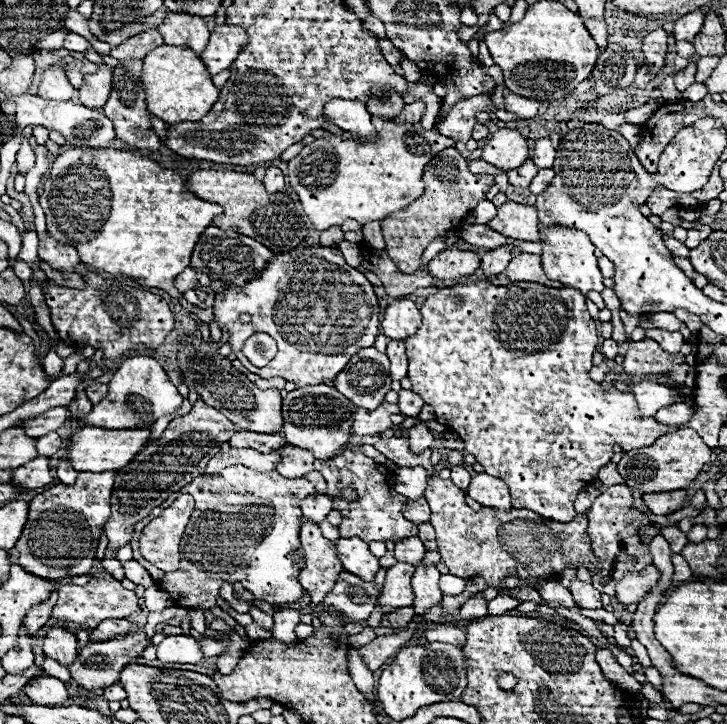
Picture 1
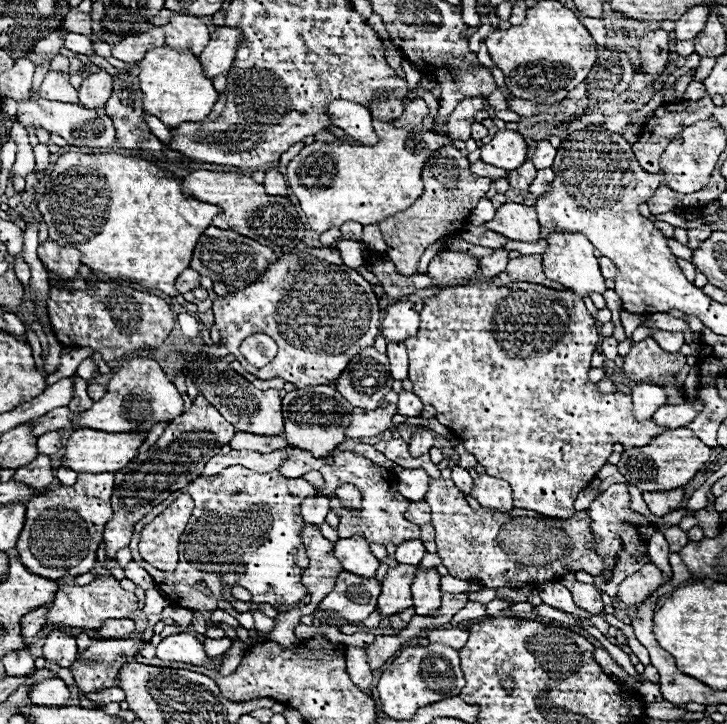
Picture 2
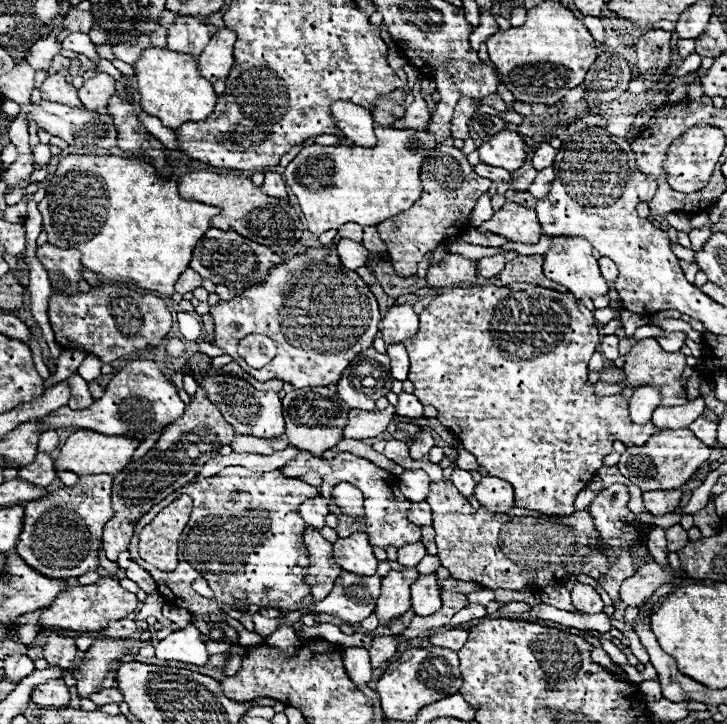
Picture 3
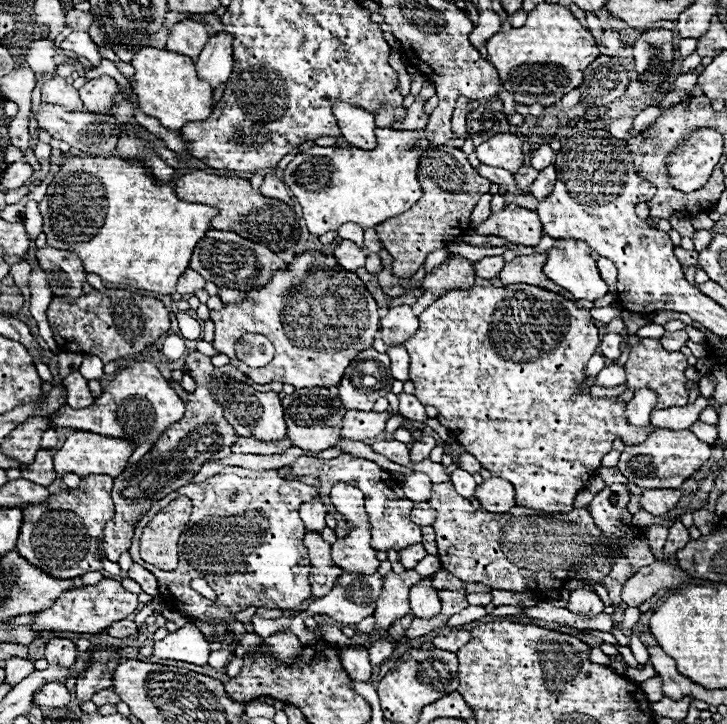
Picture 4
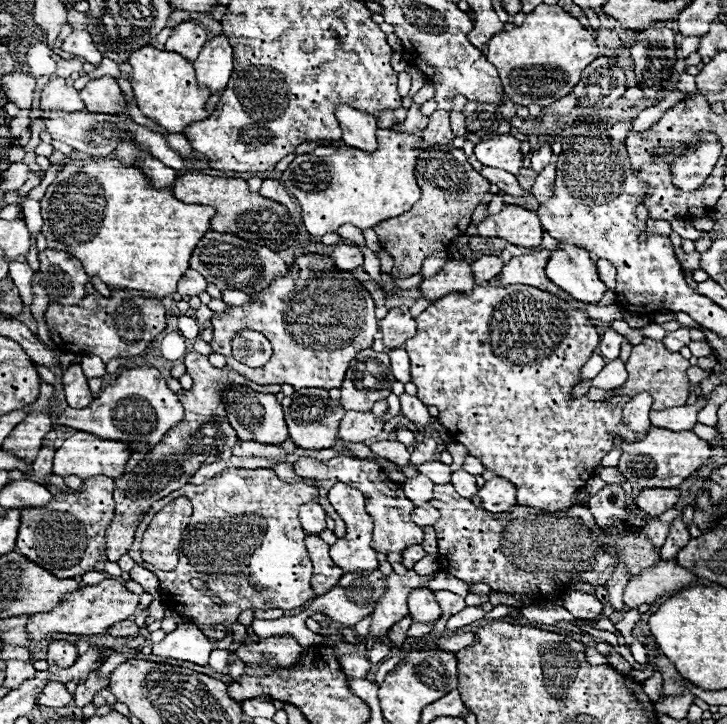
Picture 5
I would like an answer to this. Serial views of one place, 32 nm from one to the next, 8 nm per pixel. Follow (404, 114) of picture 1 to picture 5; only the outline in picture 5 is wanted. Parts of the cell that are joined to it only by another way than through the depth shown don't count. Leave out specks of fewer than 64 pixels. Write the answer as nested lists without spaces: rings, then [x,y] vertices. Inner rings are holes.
[[[418,106],[408,108],[408,118],[402,124],[396,124],[396,132],[408,132],[408,134],[418,134],[428,126],[428,118],[420,114]]]

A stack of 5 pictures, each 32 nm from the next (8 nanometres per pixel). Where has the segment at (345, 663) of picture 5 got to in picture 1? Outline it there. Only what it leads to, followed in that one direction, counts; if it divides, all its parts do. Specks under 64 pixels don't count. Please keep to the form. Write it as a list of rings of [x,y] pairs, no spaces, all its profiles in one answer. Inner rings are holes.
[[[352,648],[348,654],[350,654],[348,670],[350,670],[350,676],[352,676],[354,684],[358,686],[360,692],[364,692],[364,696],[368,696],[374,702],[374,678],[372,678],[372,672],[364,664],[364,660],[362,660],[362,656],[360,656],[360,652],[356,648]]]

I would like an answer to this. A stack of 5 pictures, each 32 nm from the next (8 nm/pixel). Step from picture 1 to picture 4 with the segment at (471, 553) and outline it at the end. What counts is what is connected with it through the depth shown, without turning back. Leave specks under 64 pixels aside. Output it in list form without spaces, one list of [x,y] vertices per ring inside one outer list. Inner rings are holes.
[[[450,482],[434,484],[432,500],[428,502],[438,512],[434,530],[440,564],[462,582],[482,582],[494,590],[508,592],[546,594],[562,588],[572,578],[588,578],[594,584],[602,584],[600,580],[610,574],[614,564],[614,552],[624,554],[634,572],[656,562],[644,536],[622,538],[614,544],[602,536],[586,508],[574,508],[566,514],[544,514],[514,506],[510,512],[496,516],[484,508],[474,508],[470,500],[458,496]]]

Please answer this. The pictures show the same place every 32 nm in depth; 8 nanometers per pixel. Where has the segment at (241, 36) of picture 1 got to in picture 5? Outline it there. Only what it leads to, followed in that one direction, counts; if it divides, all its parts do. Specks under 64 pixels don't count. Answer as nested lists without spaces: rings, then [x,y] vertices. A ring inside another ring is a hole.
[[[210,38],[192,64],[198,76],[198,84],[206,86],[210,94],[222,92],[232,74],[232,46],[228,44],[228,38]]]

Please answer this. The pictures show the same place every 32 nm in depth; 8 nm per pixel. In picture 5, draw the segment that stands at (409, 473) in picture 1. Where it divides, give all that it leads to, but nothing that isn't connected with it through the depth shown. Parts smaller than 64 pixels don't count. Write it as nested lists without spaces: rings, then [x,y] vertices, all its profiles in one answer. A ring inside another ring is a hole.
[[[420,474],[416,478],[410,478],[408,484],[402,486],[408,500],[412,500],[416,506],[432,500],[432,488],[434,488],[434,484],[426,476],[420,476]]]

